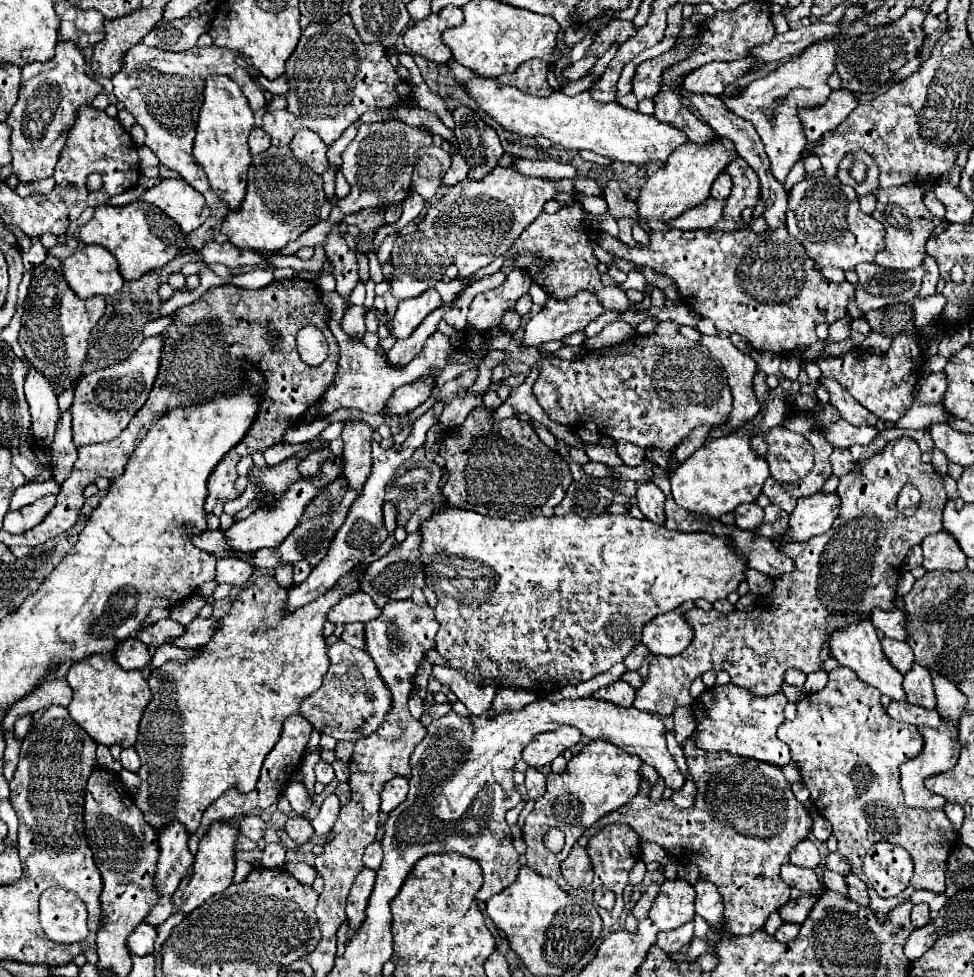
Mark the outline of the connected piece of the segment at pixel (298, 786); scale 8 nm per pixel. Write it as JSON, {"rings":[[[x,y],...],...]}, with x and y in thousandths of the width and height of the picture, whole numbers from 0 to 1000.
{"rings":[[[299,799],[299,801],[295,803],[295,808],[293,808],[293,816],[297,818],[297,822],[299,822],[299,826],[301,826],[301,830],[303,830],[305,834],[315,832],[315,830],[319,828],[319,816],[317,816],[315,808],[311,806],[311,801]]]}

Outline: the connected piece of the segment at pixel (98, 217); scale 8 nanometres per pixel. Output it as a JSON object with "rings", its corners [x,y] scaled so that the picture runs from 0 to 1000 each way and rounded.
{"rings":[[[139,206],[126,212],[100,212],[98,222],[81,234],[81,245],[87,251],[104,251],[116,259],[122,269],[122,279],[128,288],[141,288],[149,279],[165,275],[192,251],[190,241],[186,234],[182,234],[180,226],[149,206]]]}

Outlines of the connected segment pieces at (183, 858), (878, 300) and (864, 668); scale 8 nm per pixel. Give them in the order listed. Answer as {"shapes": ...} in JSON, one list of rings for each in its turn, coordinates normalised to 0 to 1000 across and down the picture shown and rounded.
{"shapes":[[[[182,840],[178,844],[169,844],[163,853],[163,881],[159,892],[159,910],[163,916],[178,916],[184,908],[186,900],[192,896],[198,885],[198,875],[192,869],[194,855]]],[[[884,269],[878,273],[882,284],[878,292],[878,308],[884,318],[905,316],[909,312],[933,310],[948,288],[948,273],[937,277],[915,277],[905,275],[900,269]]],[[[892,636],[876,638],[876,640],[870,640],[866,644],[855,646],[853,654],[851,654],[851,666],[853,666],[853,672],[861,677],[861,681],[872,683],[890,701],[902,705],[907,711],[915,713],[917,718],[925,718],[927,715],[927,705],[925,705],[927,691],[921,689],[921,685],[917,685],[917,681],[913,681],[911,672],[905,666],[905,658],[900,654],[900,646]]]]}

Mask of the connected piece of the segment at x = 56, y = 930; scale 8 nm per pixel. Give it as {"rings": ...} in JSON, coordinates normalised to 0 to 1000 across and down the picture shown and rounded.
{"rings":[[[48,910],[40,920],[42,949],[52,963],[77,965],[91,957],[89,930],[69,910]]]}

